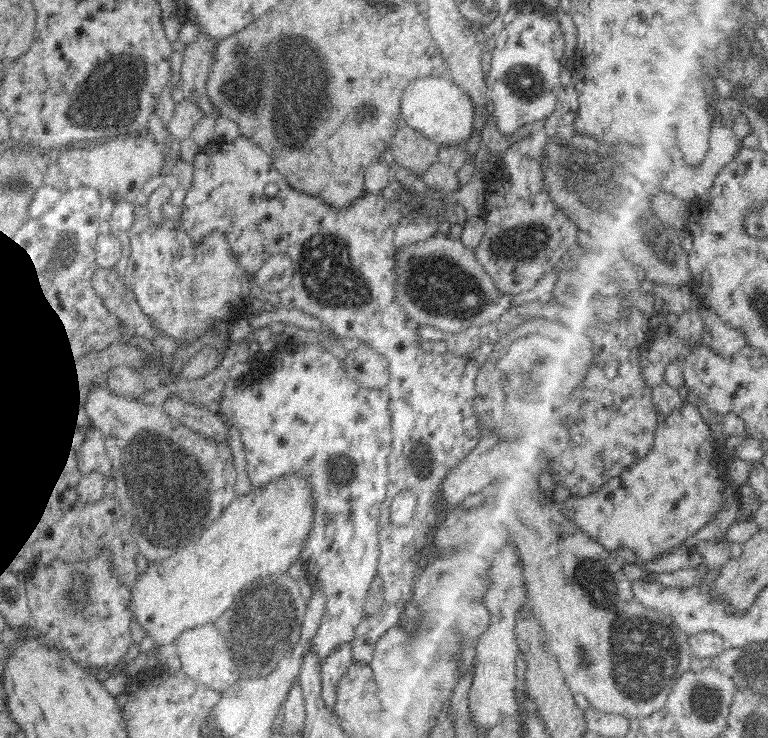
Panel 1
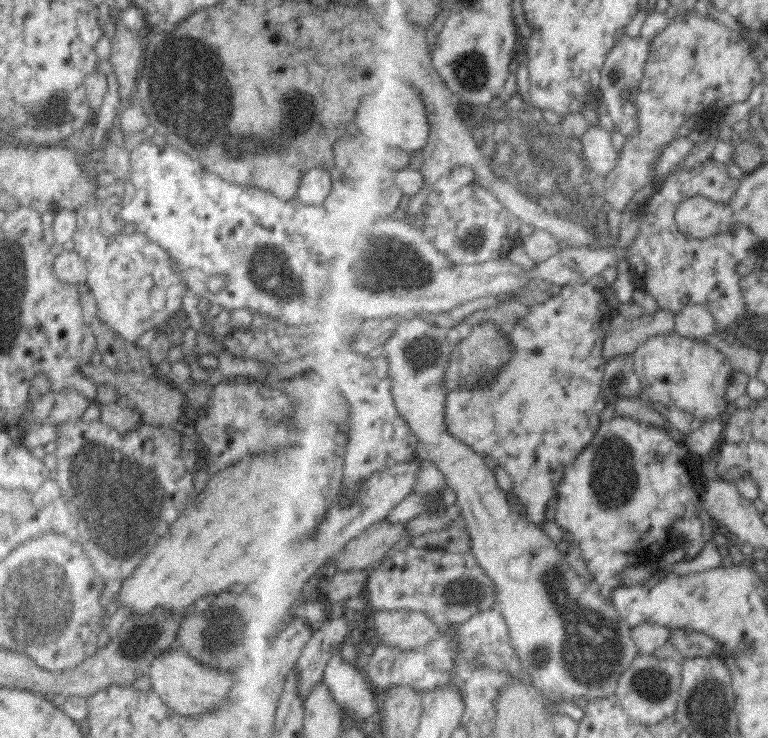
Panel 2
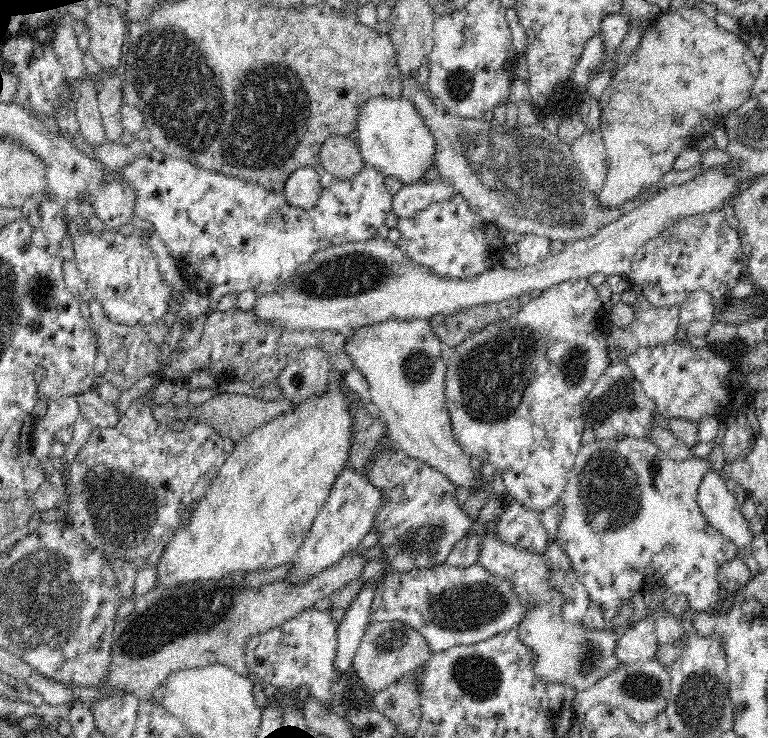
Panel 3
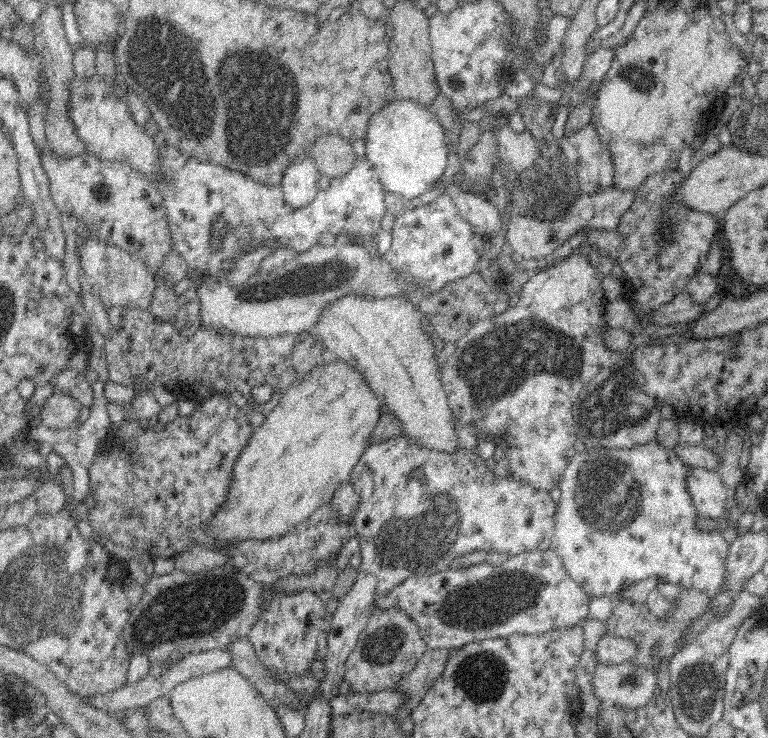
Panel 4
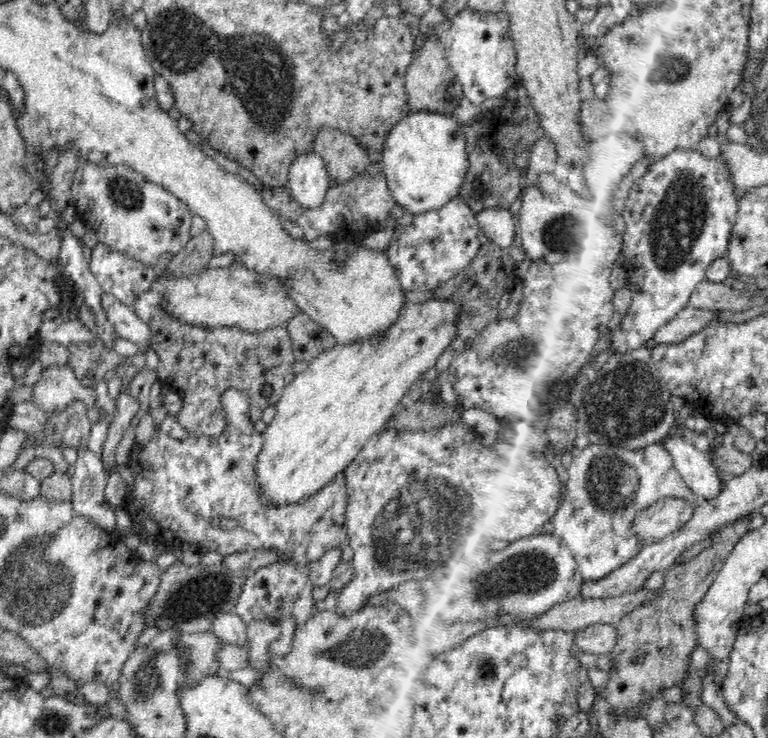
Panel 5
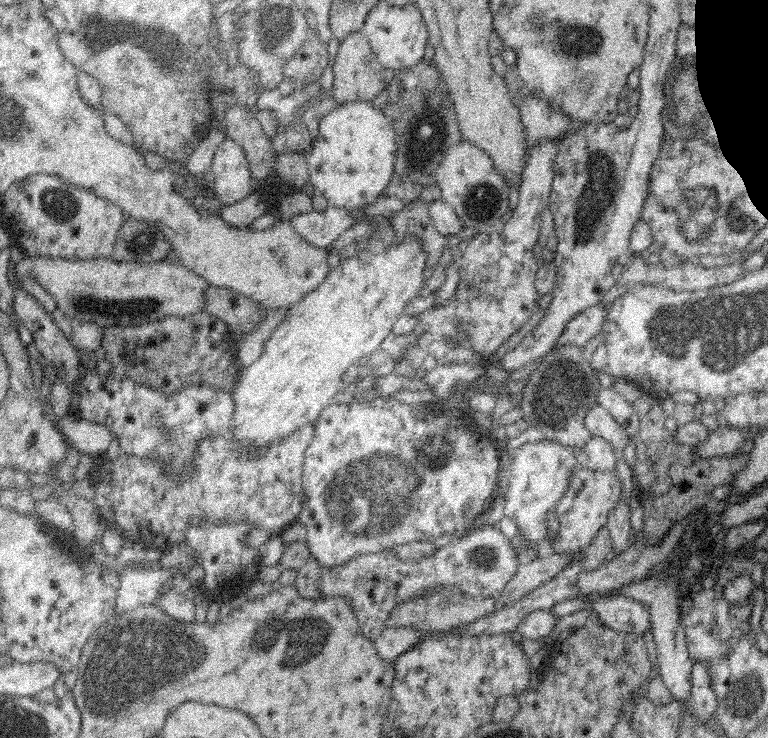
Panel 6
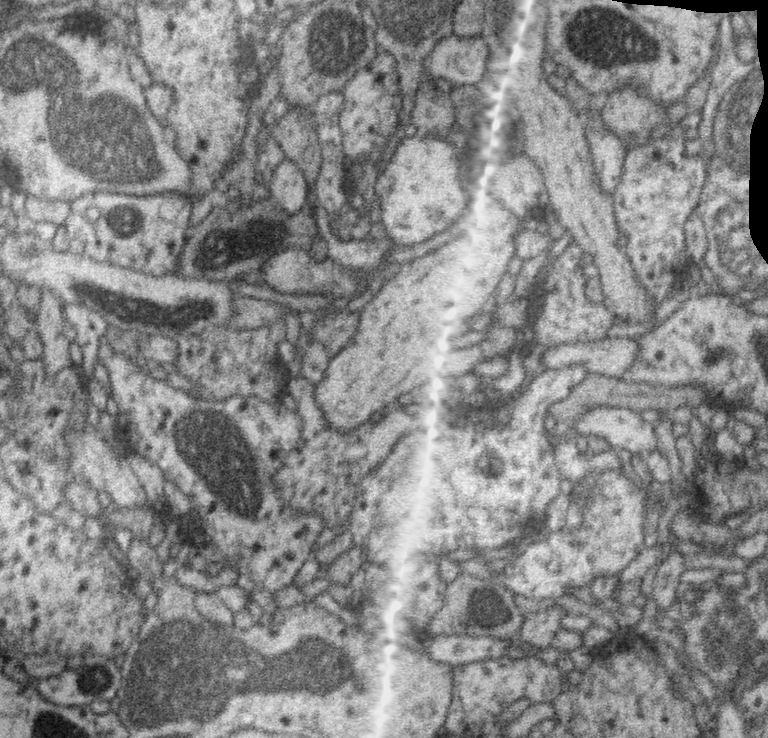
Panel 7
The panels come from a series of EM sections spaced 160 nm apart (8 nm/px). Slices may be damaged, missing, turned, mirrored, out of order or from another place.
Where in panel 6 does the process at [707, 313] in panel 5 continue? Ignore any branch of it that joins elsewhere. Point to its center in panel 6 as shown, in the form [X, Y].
[589, 324]

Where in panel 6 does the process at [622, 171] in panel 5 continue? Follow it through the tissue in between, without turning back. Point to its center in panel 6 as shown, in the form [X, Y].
[543, 124]

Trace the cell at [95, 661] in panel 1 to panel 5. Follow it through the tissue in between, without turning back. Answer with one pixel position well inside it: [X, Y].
[74, 592]

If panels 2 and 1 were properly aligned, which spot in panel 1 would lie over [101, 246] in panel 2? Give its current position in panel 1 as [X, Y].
[154, 233]

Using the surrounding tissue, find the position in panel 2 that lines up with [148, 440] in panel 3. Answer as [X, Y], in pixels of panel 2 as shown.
[149, 435]

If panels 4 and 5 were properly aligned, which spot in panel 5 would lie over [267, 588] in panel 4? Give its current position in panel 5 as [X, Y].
[263, 583]

